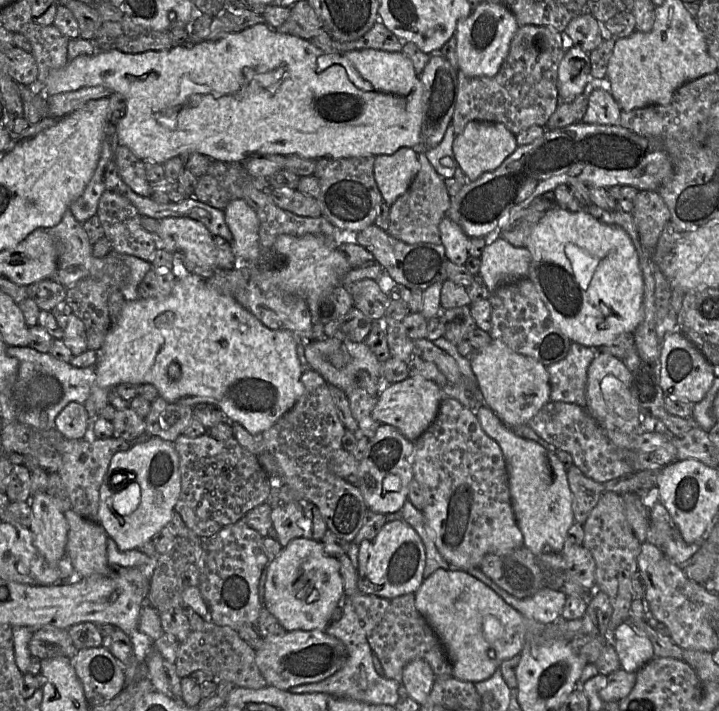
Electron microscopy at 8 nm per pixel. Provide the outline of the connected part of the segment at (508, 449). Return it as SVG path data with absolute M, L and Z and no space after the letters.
M480 406L476 416L484 432L502 451L508 475L510 502L523 535L524 546L536 556L561 553L567 532L575 523L566 468L554 453L537 442L516 436L487 406Z

